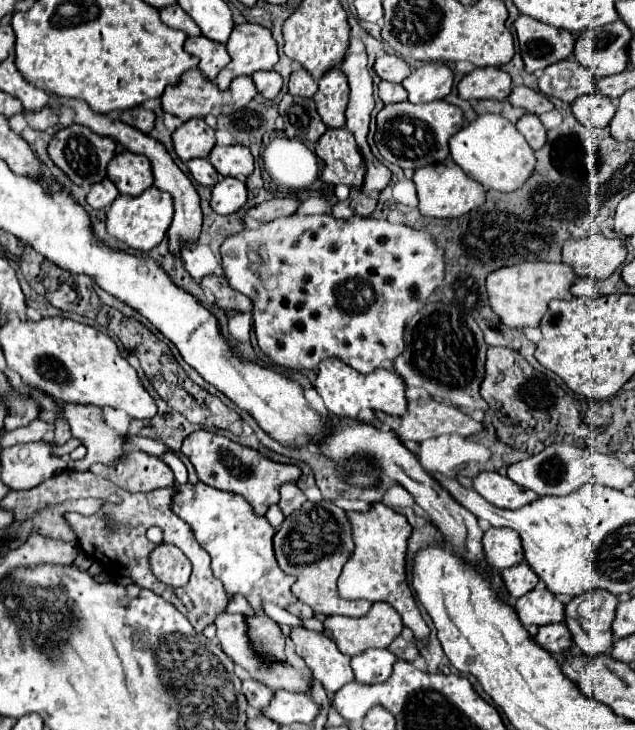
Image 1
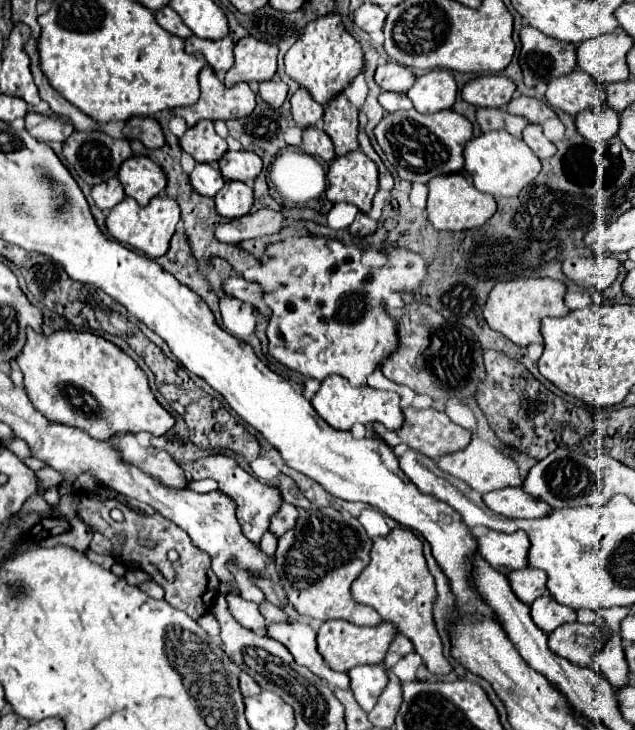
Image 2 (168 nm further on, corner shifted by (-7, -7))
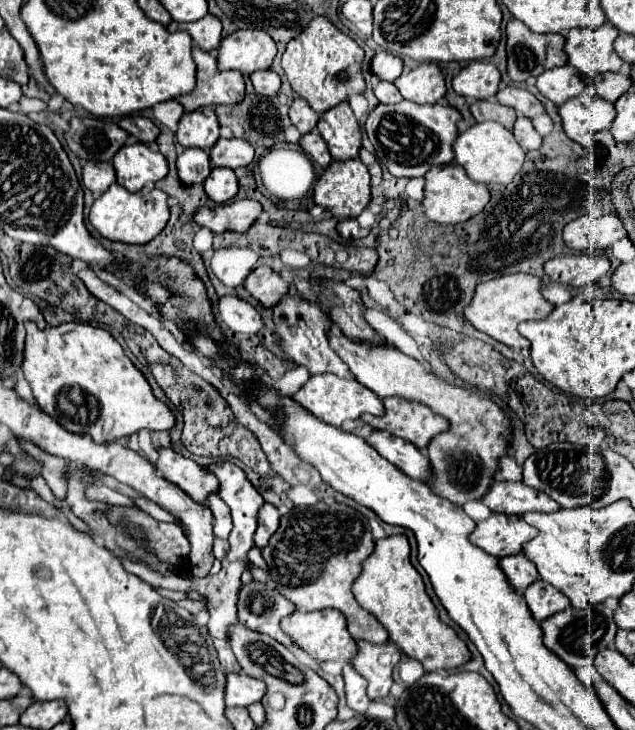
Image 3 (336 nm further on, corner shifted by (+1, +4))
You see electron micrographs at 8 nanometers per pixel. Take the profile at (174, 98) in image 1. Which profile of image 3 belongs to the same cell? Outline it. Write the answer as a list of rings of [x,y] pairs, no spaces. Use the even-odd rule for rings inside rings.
[[[194,47],[192,57],[198,65],[196,73],[196,87],[194,91],[178,97],[186,111],[196,111],[208,105],[234,105],[230,93],[236,93],[240,99],[244,97],[244,79],[240,71],[220,71],[216,67],[216,59]]]

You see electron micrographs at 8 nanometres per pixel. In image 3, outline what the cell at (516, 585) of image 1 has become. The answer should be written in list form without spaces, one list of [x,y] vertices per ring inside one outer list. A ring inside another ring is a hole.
[[[524,553],[510,555],[510,557],[502,557],[500,559],[500,567],[508,575],[508,581],[512,583],[512,587],[516,591],[524,591],[532,581],[538,579],[536,565],[532,561],[528,561]]]

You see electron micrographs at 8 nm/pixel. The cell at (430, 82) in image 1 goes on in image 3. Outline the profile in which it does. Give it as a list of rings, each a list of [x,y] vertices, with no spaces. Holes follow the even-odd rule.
[[[422,63],[406,75],[400,75],[394,85],[400,95],[414,103],[438,103],[444,99],[446,85],[436,63]]]

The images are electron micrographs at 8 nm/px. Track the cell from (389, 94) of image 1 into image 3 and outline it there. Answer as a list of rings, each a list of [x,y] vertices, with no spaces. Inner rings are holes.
[[[380,81],[374,87],[374,95],[378,97],[380,103],[400,103],[402,101],[402,95],[394,87],[394,83],[388,83],[388,81]]]

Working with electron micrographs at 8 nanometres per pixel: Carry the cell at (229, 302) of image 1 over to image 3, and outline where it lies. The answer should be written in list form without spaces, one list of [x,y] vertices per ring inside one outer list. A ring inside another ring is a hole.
[[[258,267],[254,269],[244,287],[264,305],[264,307],[274,307],[282,297],[288,295],[290,285],[270,267]]]

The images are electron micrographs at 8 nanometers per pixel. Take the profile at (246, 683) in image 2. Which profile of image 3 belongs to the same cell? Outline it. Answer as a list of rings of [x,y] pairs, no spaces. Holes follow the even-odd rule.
[[[220,647],[218,649],[218,661],[220,661],[220,665],[226,671],[232,671],[232,673],[240,671],[240,665],[238,665],[238,661],[236,661],[236,657],[234,657],[234,653],[232,653],[230,647]]]

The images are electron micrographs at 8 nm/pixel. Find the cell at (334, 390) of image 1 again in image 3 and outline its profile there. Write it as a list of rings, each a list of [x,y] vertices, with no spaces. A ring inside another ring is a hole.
[[[324,373],[324,375],[314,375],[306,381],[306,385],[294,393],[292,397],[302,409],[306,409],[308,413],[312,413],[316,419],[340,427],[342,421],[346,419],[358,419],[362,413],[370,413],[370,415],[380,415],[384,413],[384,405],[382,399],[376,397],[370,389],[366,389],[364,385],[360,385],[356,379],[340,379],[332,373]]]

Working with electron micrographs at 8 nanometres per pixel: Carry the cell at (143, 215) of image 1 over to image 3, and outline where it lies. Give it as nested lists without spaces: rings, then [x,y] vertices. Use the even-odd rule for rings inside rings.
[[[112,183],[90,207],[90,225],[106,239],[110,241],[122,241],[122,243],[148,243],[152,237],[156,237],[164,225],[168,223],[170,211],[168,211],[168,195],[162,193],[156,187],[144,187],[136,193],[124,191],[118,183]]]

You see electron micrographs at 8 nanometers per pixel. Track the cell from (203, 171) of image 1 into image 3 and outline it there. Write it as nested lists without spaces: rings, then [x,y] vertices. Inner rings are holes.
[[[196,147],[184,149],[184,153],[178,155],[176,159],[176,171],[180,181],[186,185],[202,183],[212,171],[210,155],[204,149],[196,149]]]

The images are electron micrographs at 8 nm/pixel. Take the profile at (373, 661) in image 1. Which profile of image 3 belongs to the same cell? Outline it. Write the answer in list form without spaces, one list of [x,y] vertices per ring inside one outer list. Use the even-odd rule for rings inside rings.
[[[346,663],[344,667],[344,681],[346,681],[346,699],[348,699],[348,707],[354,709],[356,713],[364,713],[366,705],[370,703],[368,695],[366,695],[366,681],[364,677],[360,677],[350,663]]]

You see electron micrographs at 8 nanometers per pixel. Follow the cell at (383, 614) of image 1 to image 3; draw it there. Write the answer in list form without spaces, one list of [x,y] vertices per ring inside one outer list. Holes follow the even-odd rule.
[[[322,609],[322,611],[294,611],[280,619],[280,627],[294,645],[298,645],[304,653],[308,653],[314,661],[350,661],[356,655],[356,643],[346,629],[346,619],[338,609]]]

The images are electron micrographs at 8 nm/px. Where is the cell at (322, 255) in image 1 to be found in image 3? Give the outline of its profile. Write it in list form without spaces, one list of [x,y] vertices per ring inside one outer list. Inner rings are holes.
[[[290,295],[284,297],[276,307],[274,307],[274,325],[276,333],[280,337],[280,347],[282,351],[296,363],[302,365],[310,371],[310,375],[318,373],[334,373],[338,377],[348,377],[348,367],[338,359],[338,355],[328,347],[326,331],[332,327],[328,317],[320,313],[320,305],[314,305],[310,301],[296,303]]]

